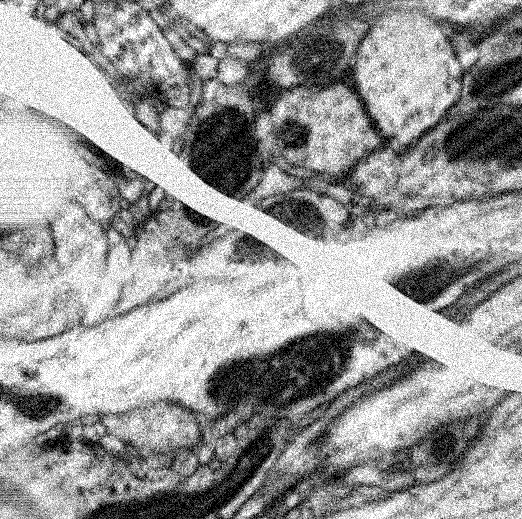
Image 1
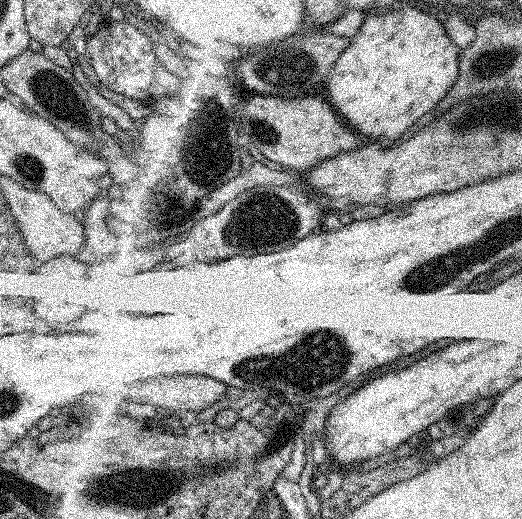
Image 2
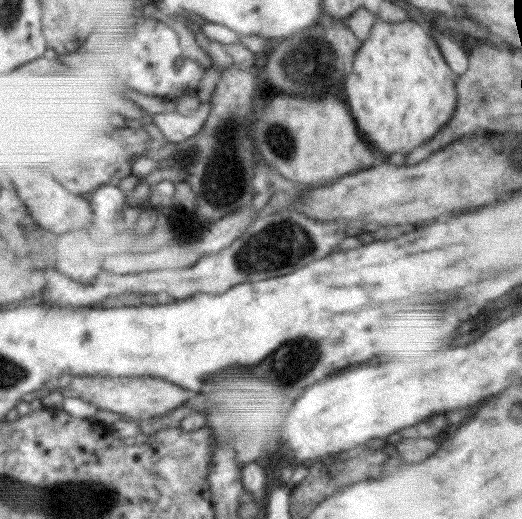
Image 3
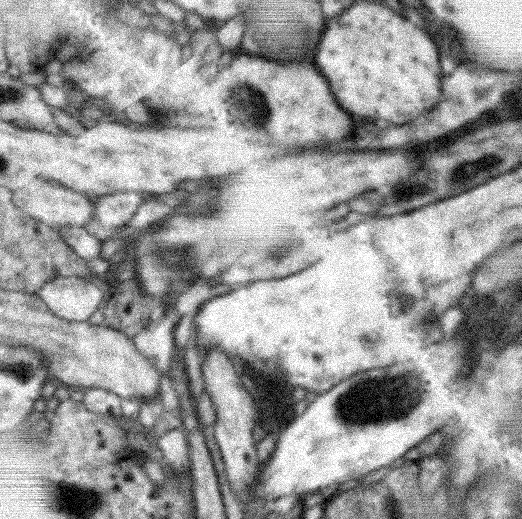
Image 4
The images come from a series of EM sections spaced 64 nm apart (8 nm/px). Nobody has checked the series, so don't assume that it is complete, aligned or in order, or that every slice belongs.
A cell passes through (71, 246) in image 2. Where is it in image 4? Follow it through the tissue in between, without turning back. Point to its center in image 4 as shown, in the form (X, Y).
(51, 204)

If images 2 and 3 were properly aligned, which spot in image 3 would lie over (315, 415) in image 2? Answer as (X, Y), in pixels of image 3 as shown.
(289, 406)

